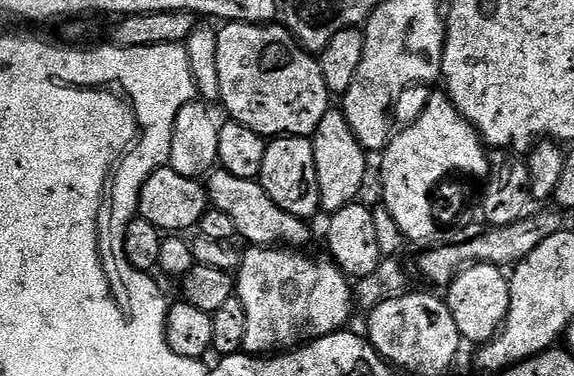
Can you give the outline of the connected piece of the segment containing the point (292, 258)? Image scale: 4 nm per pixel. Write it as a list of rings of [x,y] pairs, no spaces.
[[[277,246],[249,247],[235,273],[234,295],[246,310],[243,351],[249,356],[291,352],[305,344],[341,331],[354,311],[354,288],[349,277],[331,259],[315,260],[303,251]]]

